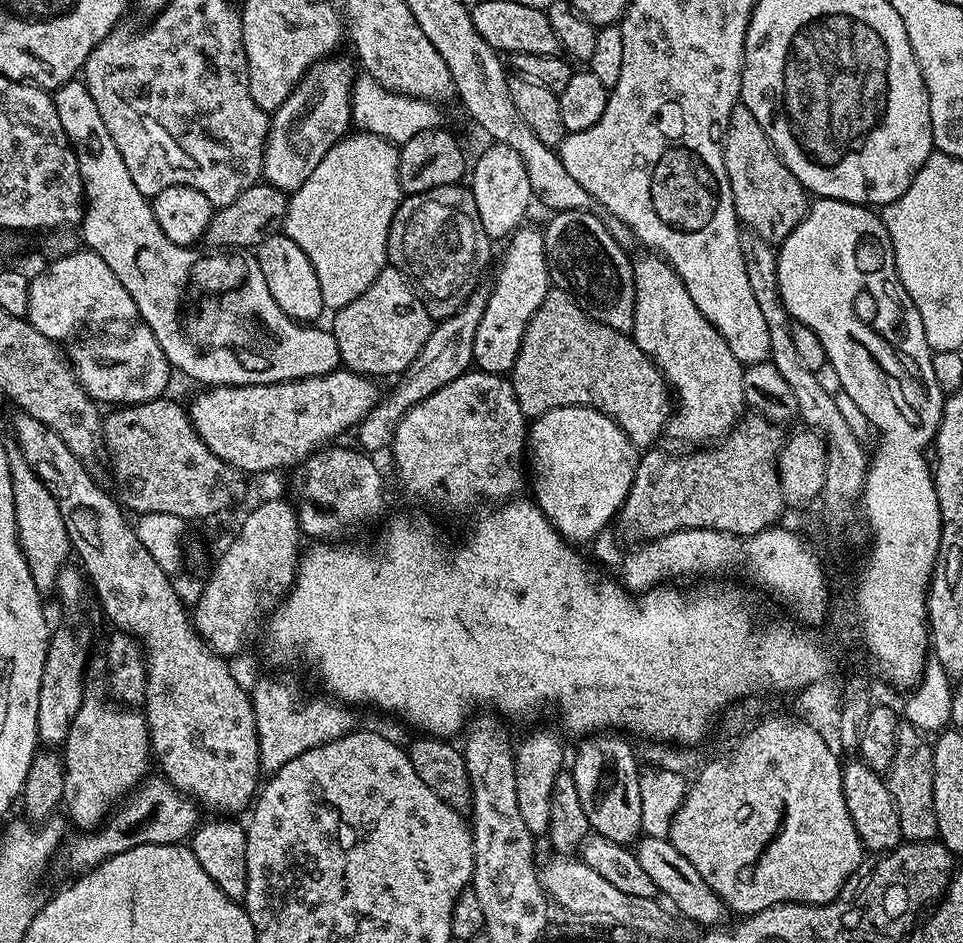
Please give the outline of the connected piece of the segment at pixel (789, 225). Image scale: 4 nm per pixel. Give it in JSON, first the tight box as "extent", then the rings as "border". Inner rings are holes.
{"extent":[724,103,810,245],"border":[[[741,103],[730,110],[730,122],[724,131],[724,161],[737,221],[747,231],[768,240],[769,244],[779,245],[790,234],[790,230],[804,220],[810,196],[798,178],[786,170],[762,126],[758,126],[758,118],[754,118],[754,114],[750,114],[750,110],[746,110]]]}

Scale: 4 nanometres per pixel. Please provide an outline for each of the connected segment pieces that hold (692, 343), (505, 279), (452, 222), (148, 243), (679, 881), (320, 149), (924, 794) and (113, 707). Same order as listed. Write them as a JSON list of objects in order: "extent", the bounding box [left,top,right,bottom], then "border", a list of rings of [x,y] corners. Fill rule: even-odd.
[{"extent":[630,254,745,446],"border":[[[644,254],[632,265],[634,274],[634,326],[630,333],[633,340],[647,356],[652,357],[652,363],[659,368],[665,380],[674,389],[674,411],[668,418],[667,435],[681,440],[688,446],[708,446],[719,442],[728,435],[741,419],[745,411],[744,395],[742,394],[742,378],[745,365],[730,354],[730,346],[718,334],[718,330],[704,317],[702,310],[694,306],[694,298],[686,294],[686,286],[682,278],[668,264],[667,260],[659,254]]]},{"extent":[472,234,550,374],"border":[[[536,234],[528,244],[516,244],[504,256],[496,285],[488,292],[486,310],[482,322],[478,322],[478,334],[474,334],[474,354],[472,363],[481,372],[497,374],[511,373],[522,346],[522,338],[530,318],[542,306],[550,290],[548,263],[544,257],[543,235]]]},{"extent":[388,183,480,318],"border":[[[463,183],[438,186],[425,192],[405,195],[390,222],[388,231],[388,264],[408,277],[418,289],[433,318],[453,316],[477,291],[476,275],[480,272],[480,219],[474,206],[471,187]]]},{"extent":[54,78,341,386],"border":[[[73,78],[67,80],[61,88],[55,89],[54,99],[58,110],[58,118],[62,122],[62,130],[66,130],[68,140],[76,152],[80,177],[84,183],[86,207],[83,221],[78,228],[78,231],[84,235],[83,247],[89,252],[98,254],[102,258],[102,262],[106,262],[106,266],[110,266],[110,270],[114,270],[118,282],[122,282],[122,286],[126,286],[130,298],[134,298],[134,306],[139,319],[144,326],[153,332],[154,338],[158,340],[163,354],[173,369],[181,368],[184,372],[192,372],[194,379],[201,380],[201,385],[215,386],[221,383],[222,378],[226,378],[229,384],[245,382],[281,384],[283,380],[305,380],[311,376],[321,376],[327,372],[337,371],[341,367],[340,351],[331,331],[327,327],[316,328],[320,326],[309,326],[307,323],[297,322],[291,316],[285,314],[278,306],[278,302],[274,302],[274,298],[270,294],[270,286],[266,286],[266,278],[262,278],[262,270],[258,266],[255,255],[245,254],[240,250],[216,250],[208,254],[212,256],[196,256],[192,260],[193,249],[191,247],[180,248],[174,242],[170,242],[170,238],[166,238],[166,234],[162,234],[162,226],[158,226],[158,222],[154,218],[149,197],[143,196],[138,190],[138,186],[134,186],[134,182],[130,178],[130,170],[126,170],[126,162],[122,162],[122,154],[118,154],[118,146],[114,146],[114,138],[110,138],[110,130],[106,130],[106,122],[102,122],[102,118],[98,114],[98,106],[94,106],[94,98],[83,79]]]},{"extent":[634,835,730,926],"border":[[[645,835],[635,845],[634,851],[642,870],[646,870],[646,874],[650,874],[650,882],[654,882],[657,893],[677,913],[680,911],[688,920],[704,924],[703,926],[723,925],[725,923],[724,915],[729,915],[730,909],[722,902],[722,898],[718,894],[714,894],[714,890],[710,890],[710,886],[706,886],[706,878],[702,878],[702,874],[698,874],[698,870],[694,870],[694,866],[690,866],[688,859],[682,858],[682,854],[678,854],[678,850],[672,845],[671,840],[663,835],[660,835],[661,837],[647,836]]]},{"extent":[263,56,356,192],"border":[[[332,56],[308,68],[282,106],[271,113],[264,144],[263,179],[276,189],[295,192],[352,126],[352,86],[356,73],[351,64]]]},{"extent":[886,722,938,841],"border":[[[907,722],[901,723],[896,735],[894,762],[886,773],[888,789],[890,794],[894,794],[894,806],[898,806],[898,822],[902,825],[905,841],[937,839],[938,818],[934,818],[934,758],[932,757],[932,744],[927,739],[929,737],[919,728],[912,727]]]},{"extent":[62,695,150,830],"border":[[[85,695],[78,714],[74,714],[70,734],[62,745],[62,804],[64,808],[68,807],[67,819],[75,827],[77,824],[77,829],[80,830],[99,828],[113,805],[123,801],[129,793],[139,788],[149,775],[150,741],[148,721],[144,719],[143,711],[121,706],[105,696]]]}]

